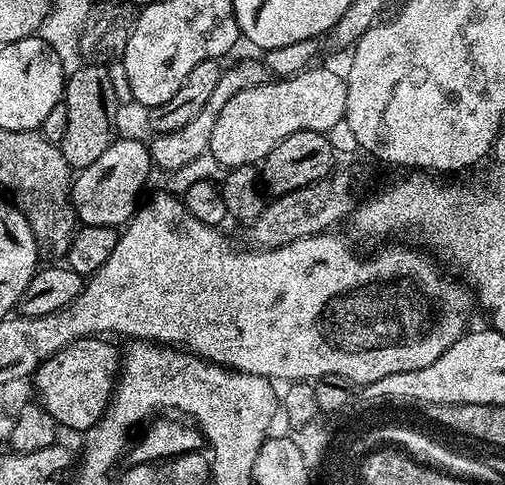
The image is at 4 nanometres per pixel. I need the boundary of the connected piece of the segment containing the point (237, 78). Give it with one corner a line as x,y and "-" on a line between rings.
245,59
229,66
223,70
221,80
217,80
217,88
213,88
209,101
201,107
201,112
197,112
197,116
193,116
193,120
189,120
189,124
185,124
185,128
181,128
175,134
155,134
153,140
150,139
151,160
158,169
160,166
161,169
167,170
166,172
174,172
183,165
189,164
191,160
208,153
211,149
213,124
217,124
217,116
221,116
221,108
225,108
225,104
229,104
229,100
233,100
237,92
245,88
257,88
268,81
267,68
262,61

